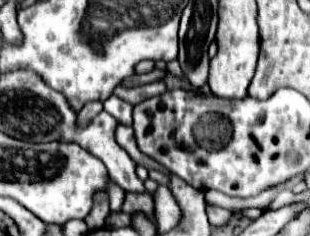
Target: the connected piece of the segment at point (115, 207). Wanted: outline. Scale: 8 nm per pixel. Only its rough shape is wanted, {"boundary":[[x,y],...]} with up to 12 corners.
{"boundary":[[114,183],[110,185],[110,211],[120,213],[124,193]]}

